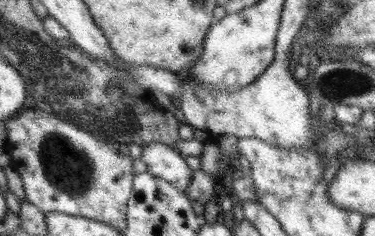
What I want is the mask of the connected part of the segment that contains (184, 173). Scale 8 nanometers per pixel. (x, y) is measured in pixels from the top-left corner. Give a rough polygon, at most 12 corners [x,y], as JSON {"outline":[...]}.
{"outline":[[148,143],[141,160],[152,176],[186,194],[194,171],[178,150]]}

